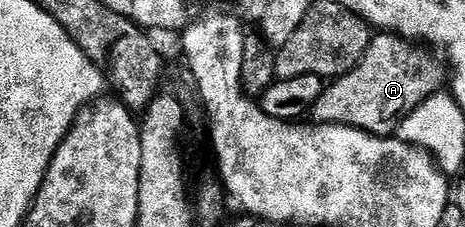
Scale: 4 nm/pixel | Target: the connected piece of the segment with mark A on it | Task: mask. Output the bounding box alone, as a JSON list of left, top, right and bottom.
[310,34,445,136]

